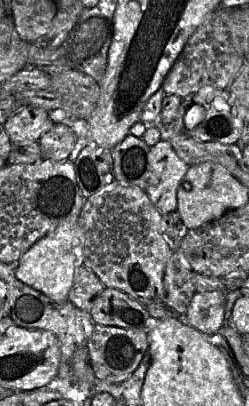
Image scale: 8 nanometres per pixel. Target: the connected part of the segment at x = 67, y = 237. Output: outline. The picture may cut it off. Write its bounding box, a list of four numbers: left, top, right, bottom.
[16,222,84,303]

